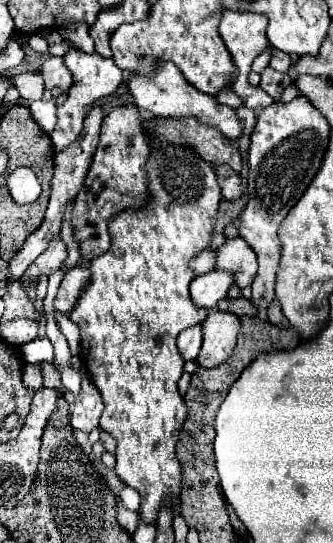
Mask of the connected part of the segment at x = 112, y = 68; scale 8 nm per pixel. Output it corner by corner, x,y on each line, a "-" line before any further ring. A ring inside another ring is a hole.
71,48
65,56
65,66
73,72
73,78
75,78
75,92
69,92
67,100
63,102
63,106
57,108
57,126
53,132
49,132
49,138
55,146
55,150
63,150
67,148
81,132
83,128
83,118
87,116
87,110
91,108
91,104
95,104
99,98
107,96
107,94
113,94
117,90
117,86
123,82
123,72
115,66
113,60
107,60
99,54
85,54
77,48

